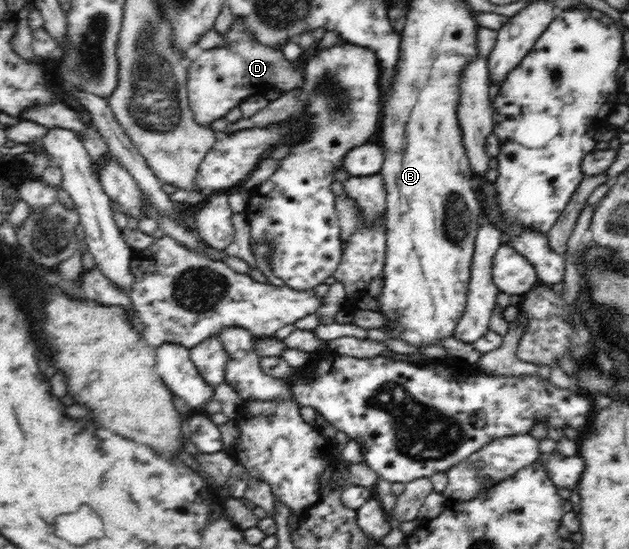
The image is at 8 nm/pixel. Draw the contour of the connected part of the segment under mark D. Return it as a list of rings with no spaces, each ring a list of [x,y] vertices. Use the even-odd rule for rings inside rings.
[[[236,17],[231,29],[222,36],[224,46],[210,48],[210,50],[197,51],[191,56],[191,62],[188,71],[187,97],[189,107],[193,112],[194,118],[198,124],[211,125],[215,120],[224,118],[232,108],[239,106],[246,99],[253,96],[264,96],[269,89],[278,89],[282,92],[292,91],[297,87],[304,85],[304,62],[306,56],[297,58],[295,61],[288,61],[282,53],[282,46],[264,46],[255,41],[251,32],[245,28],[245,23]]]

